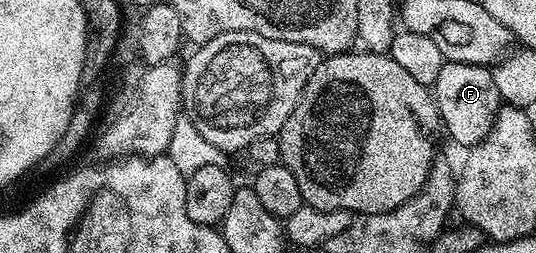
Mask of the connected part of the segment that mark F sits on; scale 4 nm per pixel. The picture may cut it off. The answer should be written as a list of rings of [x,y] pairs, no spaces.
[[[447,62],[439,70],[439,78],[431,85],[433,101],[437,103],[440,123],[449,131],[457,144],[478,144],[491,130],[497,111],[503,107],[499,90],[495,90],[495,78],[484,64]]]

